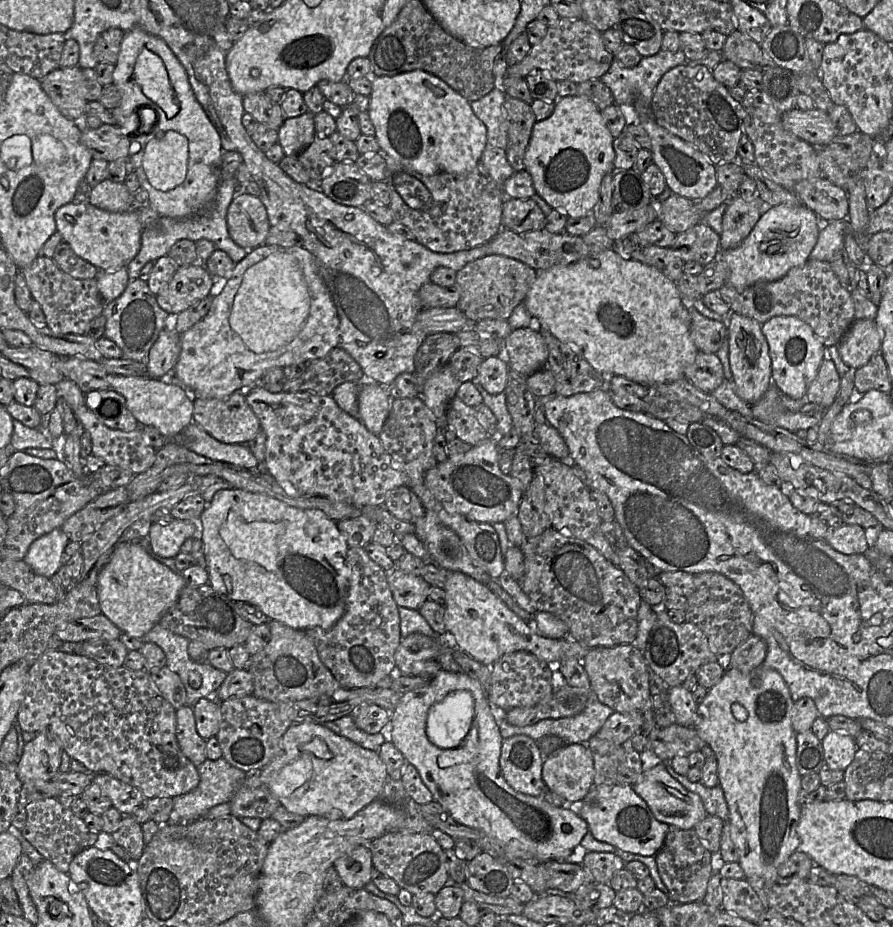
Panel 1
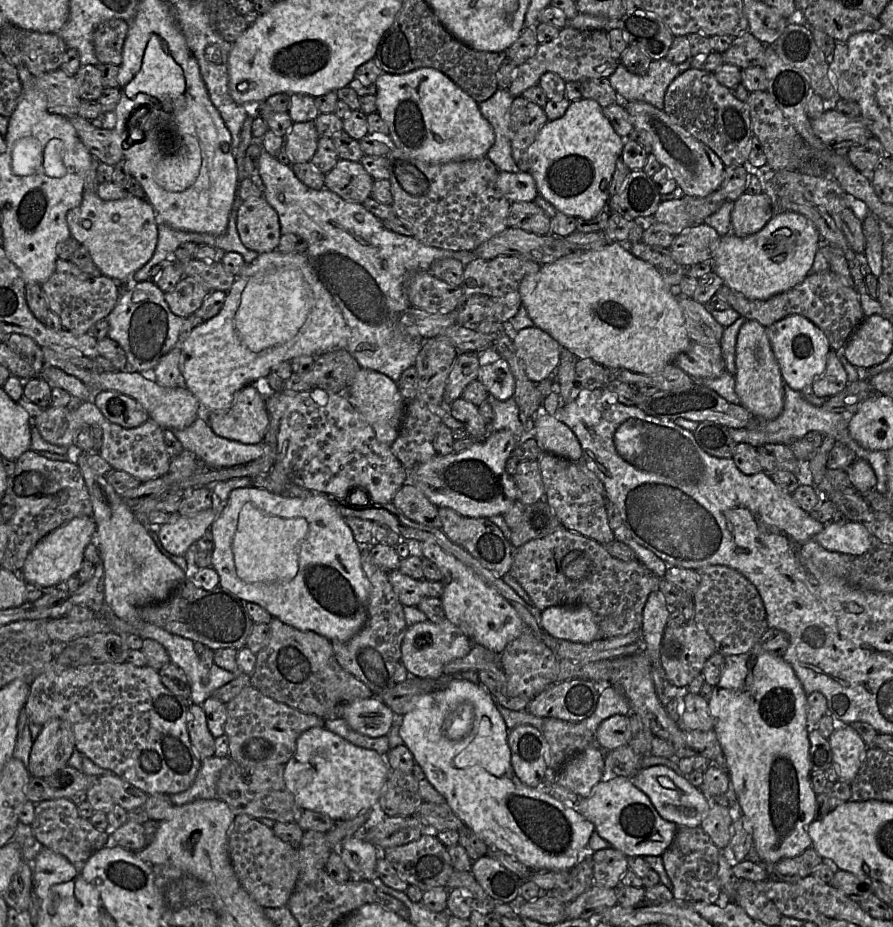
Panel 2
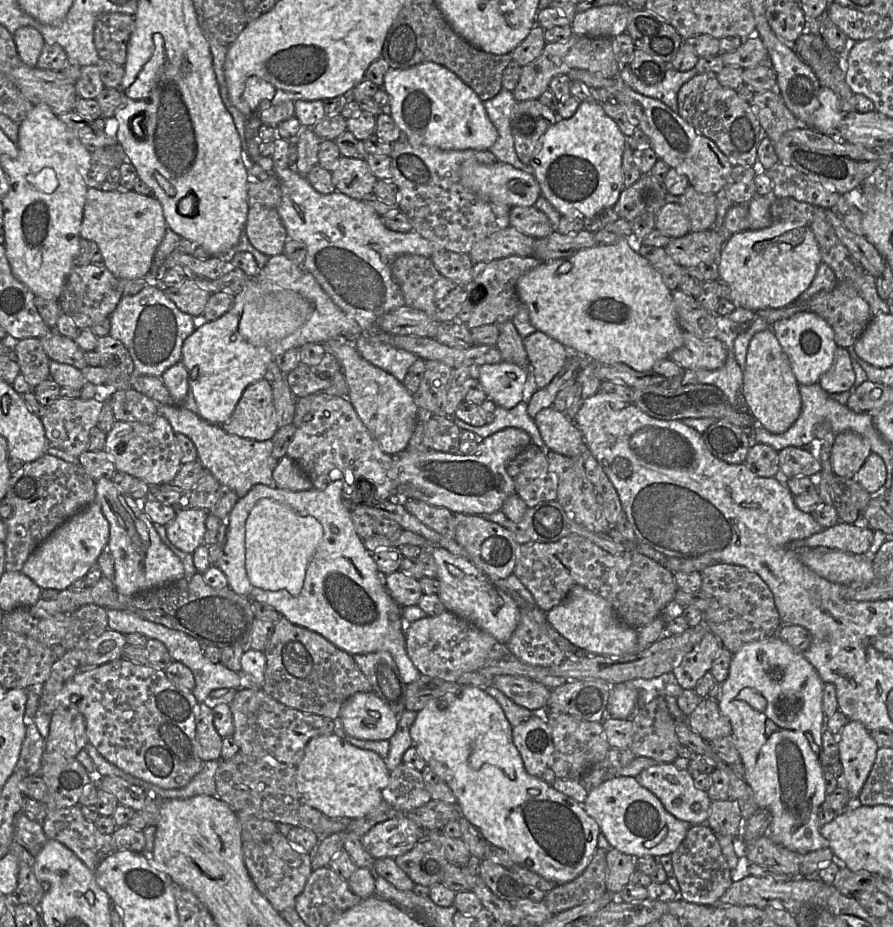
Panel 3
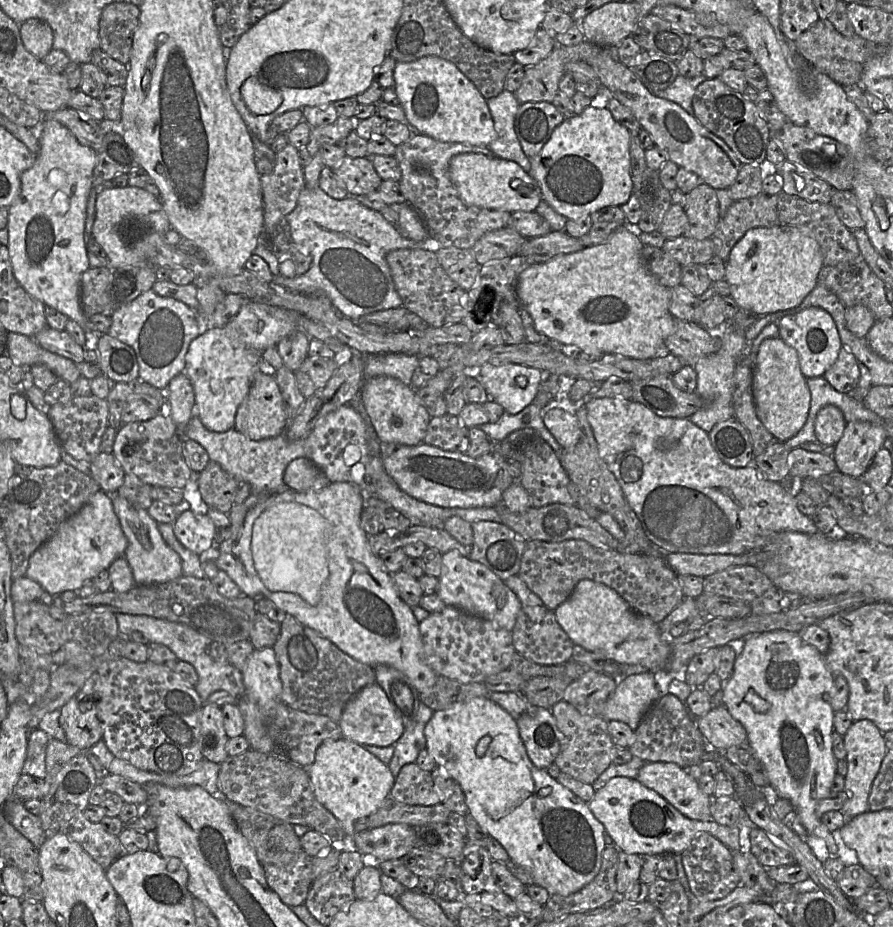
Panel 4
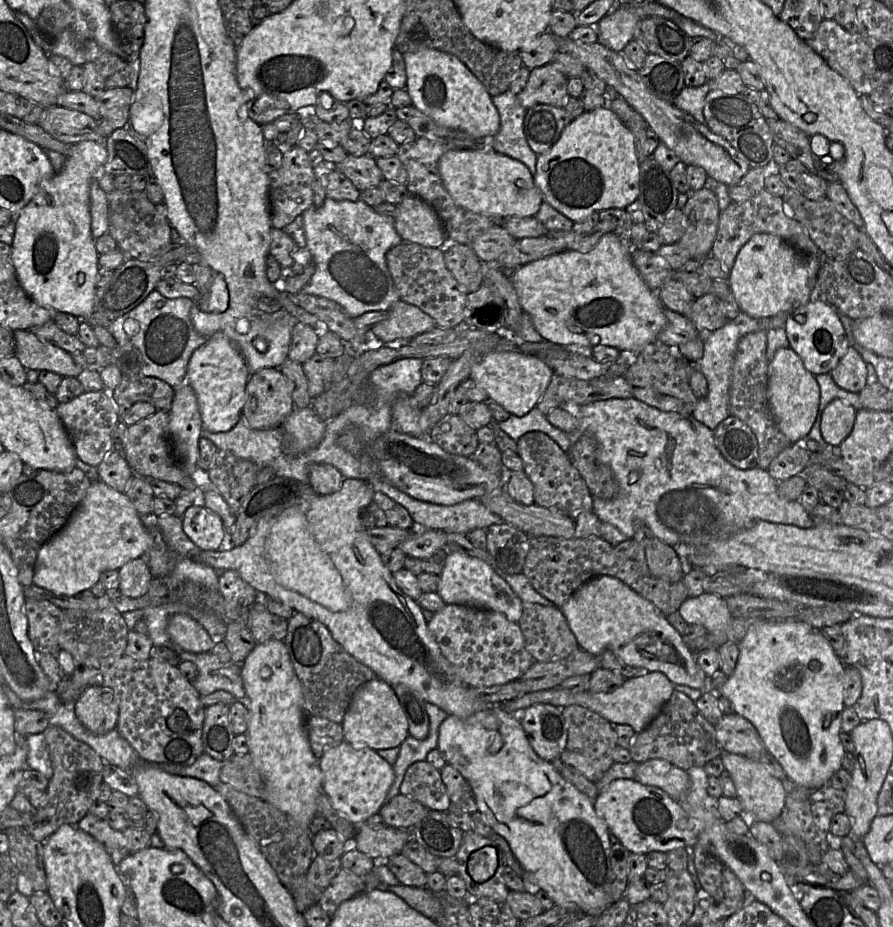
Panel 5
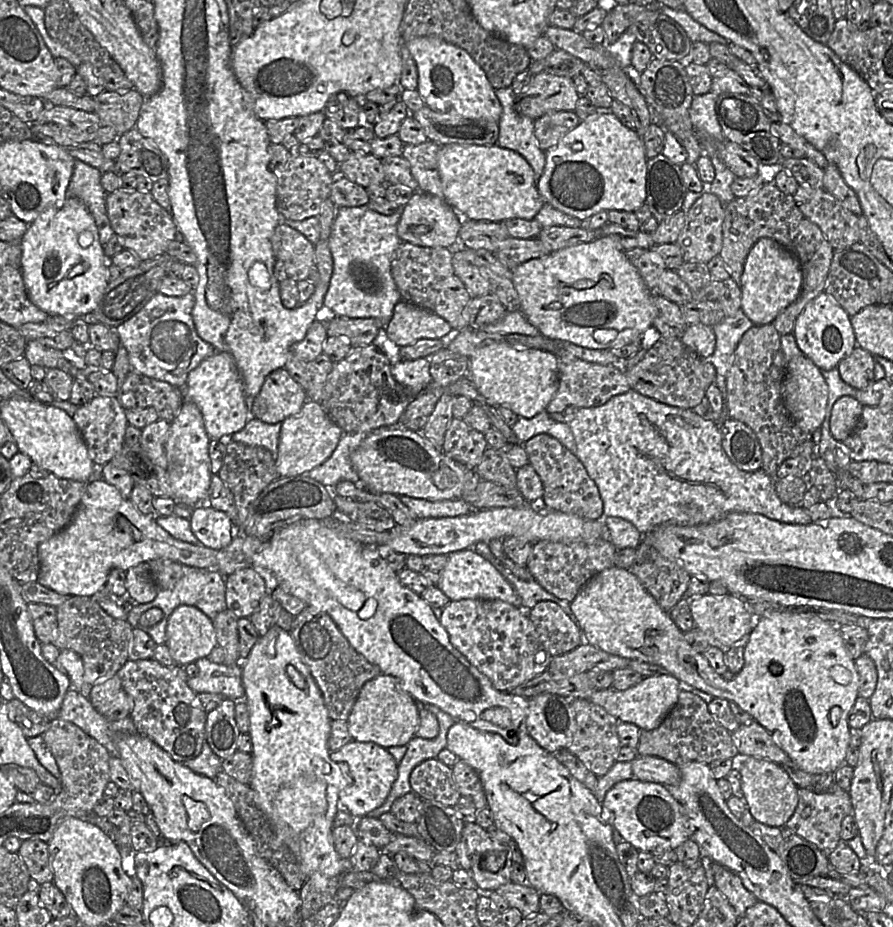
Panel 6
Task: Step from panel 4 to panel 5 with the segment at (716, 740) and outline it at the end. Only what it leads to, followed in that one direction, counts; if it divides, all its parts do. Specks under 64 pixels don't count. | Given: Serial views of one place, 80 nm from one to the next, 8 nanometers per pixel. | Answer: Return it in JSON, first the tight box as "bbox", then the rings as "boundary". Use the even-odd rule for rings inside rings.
{"bbox":[714,713,767,757],"boundary":[[[736,713],[724,714],[714,728],[718,744],[726,753],[750,757],[767,752],[755,727]]]}

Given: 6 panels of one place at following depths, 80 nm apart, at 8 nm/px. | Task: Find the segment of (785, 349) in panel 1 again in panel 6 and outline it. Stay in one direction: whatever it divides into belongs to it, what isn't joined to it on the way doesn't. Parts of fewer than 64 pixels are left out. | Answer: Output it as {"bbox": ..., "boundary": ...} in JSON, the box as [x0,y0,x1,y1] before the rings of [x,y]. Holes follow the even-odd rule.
{"bbox":[792,291,857,371],"boundary":[[[824,291],[811,300],[798,315],[792,334],[803,355],[822,371],[837,368],[839,362],[848,357],[857,346],[851,316]]]}

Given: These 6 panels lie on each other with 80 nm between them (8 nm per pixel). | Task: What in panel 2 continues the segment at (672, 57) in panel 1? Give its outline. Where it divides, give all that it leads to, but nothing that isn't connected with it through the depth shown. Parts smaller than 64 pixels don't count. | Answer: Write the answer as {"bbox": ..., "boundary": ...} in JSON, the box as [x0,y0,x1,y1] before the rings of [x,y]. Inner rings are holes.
{"bbox":[608,58,694,110],"boundary":[[[666,58],[652,60],[644,75],[630,73],[619,64],[608,80],[621,102],[641,101],[663,110],[668,86],[684,71],[694,69],[690,63],[690,58],[681,64],[673,64]]]}

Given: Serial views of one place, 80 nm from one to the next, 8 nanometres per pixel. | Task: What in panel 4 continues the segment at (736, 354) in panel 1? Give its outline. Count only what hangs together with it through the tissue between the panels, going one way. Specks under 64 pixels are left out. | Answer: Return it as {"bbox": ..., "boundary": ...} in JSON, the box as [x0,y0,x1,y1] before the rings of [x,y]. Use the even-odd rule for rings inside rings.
{"bbox":[752,337,811,442],"boundary":[[[780,337],[763,340],[753,358],[752,386],[757,416],[765,428],[779,442],[795,436],[807,420],[811,403],[811,393],[796,350]]]}

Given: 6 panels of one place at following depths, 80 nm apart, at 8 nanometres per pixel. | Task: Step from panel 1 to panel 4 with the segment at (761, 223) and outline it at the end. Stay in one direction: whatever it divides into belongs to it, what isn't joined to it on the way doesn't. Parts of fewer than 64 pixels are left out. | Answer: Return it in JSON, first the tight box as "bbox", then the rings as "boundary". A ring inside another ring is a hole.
{"bbox":[725,225,823,315],"boundary":[[[775,225],[748,230],[734,245],[725,262],[725,277],[731,296],[740,309],[758,315],[787,311],[798,307],[813,290],[823,268],[823,254],[818,242],[802,230],[791,225]]]}

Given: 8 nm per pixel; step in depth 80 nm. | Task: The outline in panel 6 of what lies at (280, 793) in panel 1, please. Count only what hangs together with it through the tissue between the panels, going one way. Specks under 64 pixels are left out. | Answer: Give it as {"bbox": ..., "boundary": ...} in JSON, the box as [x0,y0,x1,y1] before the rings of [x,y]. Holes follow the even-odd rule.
{"bbox":[330,741,398,819],"boundary":[[[351,741],[332,751],[330,758],[340,765],[345,774],[345,780],[342,779],[342,787],[339,789],[339,811],[348,812],[360,819],[385,803],[398,777],[398,764],[386,748],[372,742]]]}

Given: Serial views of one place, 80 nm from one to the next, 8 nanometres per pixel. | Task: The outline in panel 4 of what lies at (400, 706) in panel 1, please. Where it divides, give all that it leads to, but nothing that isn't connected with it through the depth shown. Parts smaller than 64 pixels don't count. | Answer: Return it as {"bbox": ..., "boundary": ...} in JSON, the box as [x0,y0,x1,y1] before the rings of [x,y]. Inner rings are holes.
{"bbox":[424,697,606,896],"boundary":[[[475,697],[468,701],[458,702],[446,709],[434,711],[431,719],[425,725],[424,735],[425,749],[433,757],[437,767],[445,769],[461,785],[468,813],[506,849],[515,863],[524,867],[532,875],[536,885],[545,888],[550,895],[567,896],[581,890],[597,876],[601,868],[602,852],[606,848],[604,825],[594,816],[587,802],[551,777],[546,769],[539,769],[532,763],[519,735],[517,720],[505,709],[488,697]]]}

